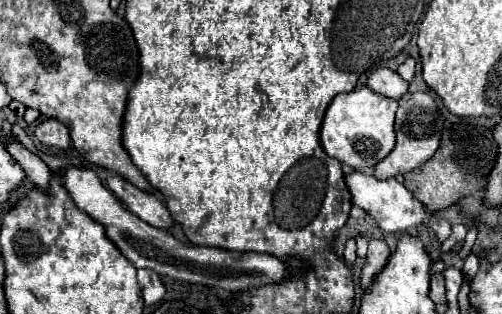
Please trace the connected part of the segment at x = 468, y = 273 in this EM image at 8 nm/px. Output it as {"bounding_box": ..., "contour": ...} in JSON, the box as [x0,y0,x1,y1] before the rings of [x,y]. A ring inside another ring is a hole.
{"bounding_box":[462,253,479,281],"contour":[[[470,253],[465,259],[462,268],[464,278],[471,281],[475,276],[475,274],[477,273],[478,269],[479,269],[479,261],[473,253]]]}

